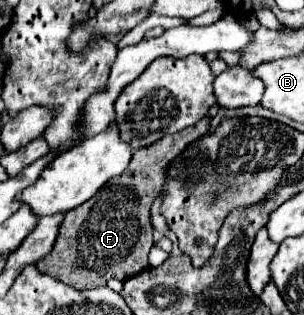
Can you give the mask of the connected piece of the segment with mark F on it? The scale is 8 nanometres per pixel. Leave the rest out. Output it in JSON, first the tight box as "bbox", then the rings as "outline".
{"bbox":[35,117,209,289],"outline":[[[203,117],[199,125],[183,129],[175,135],[165,135],[159,143],[135,151],[123,175],[105,183],[103,191],[99,191],[95,199],[89,199],[83,207],[65,215],[51,253],[37,261],[35,267],[75,289],[103,287],[113,277],[127,279],[147,269],[147,255],[153,247],[151,205],[159,197],[165,183],[167,163],[171,163],[189,143],[203,137],[207,129],[209,119]]]}

